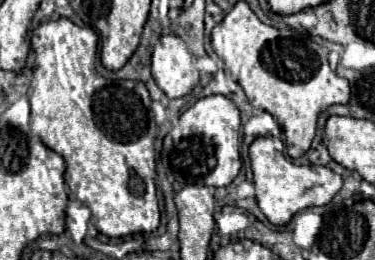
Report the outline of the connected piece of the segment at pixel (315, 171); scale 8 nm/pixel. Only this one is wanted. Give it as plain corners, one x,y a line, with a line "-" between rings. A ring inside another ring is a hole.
257,137
249,147
249,161
253,169
253,183
257,189
259,209
273,225
287,225
289,219
301,209
327,205
343,185
343,177
327,167
293,165
281,151
273,147
273,137

